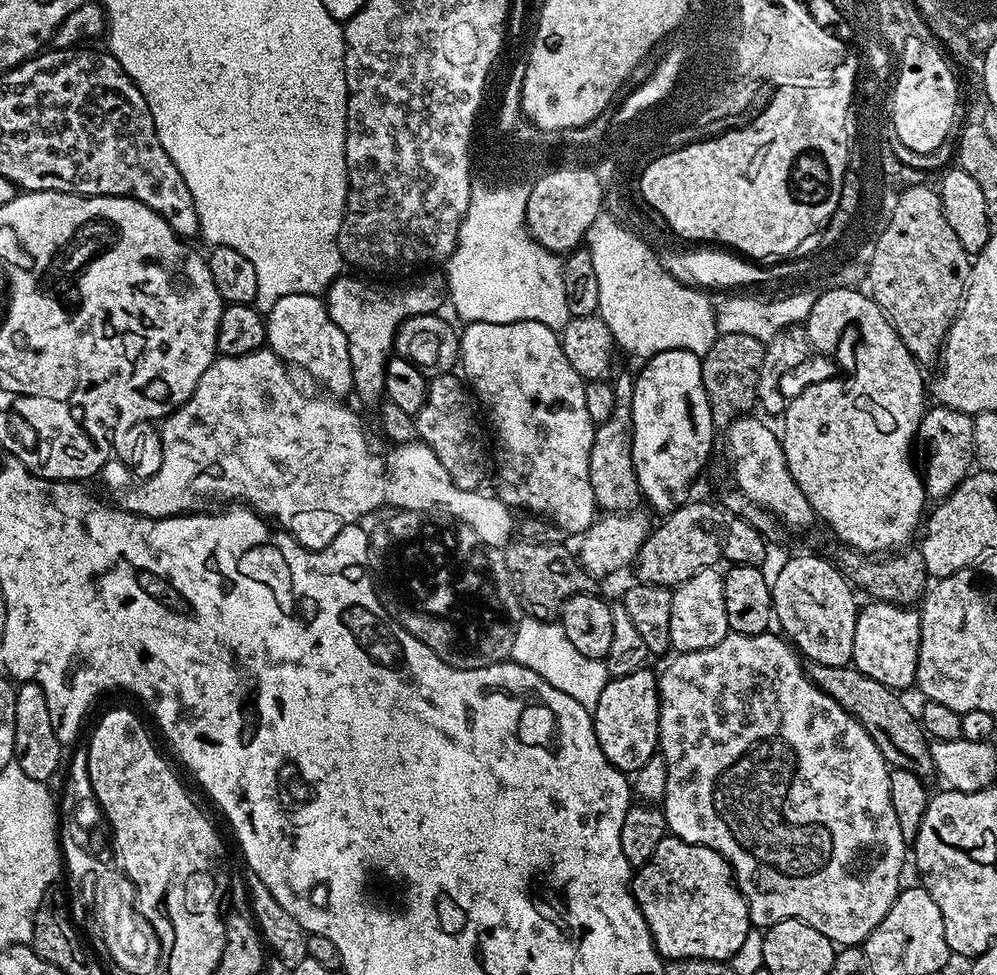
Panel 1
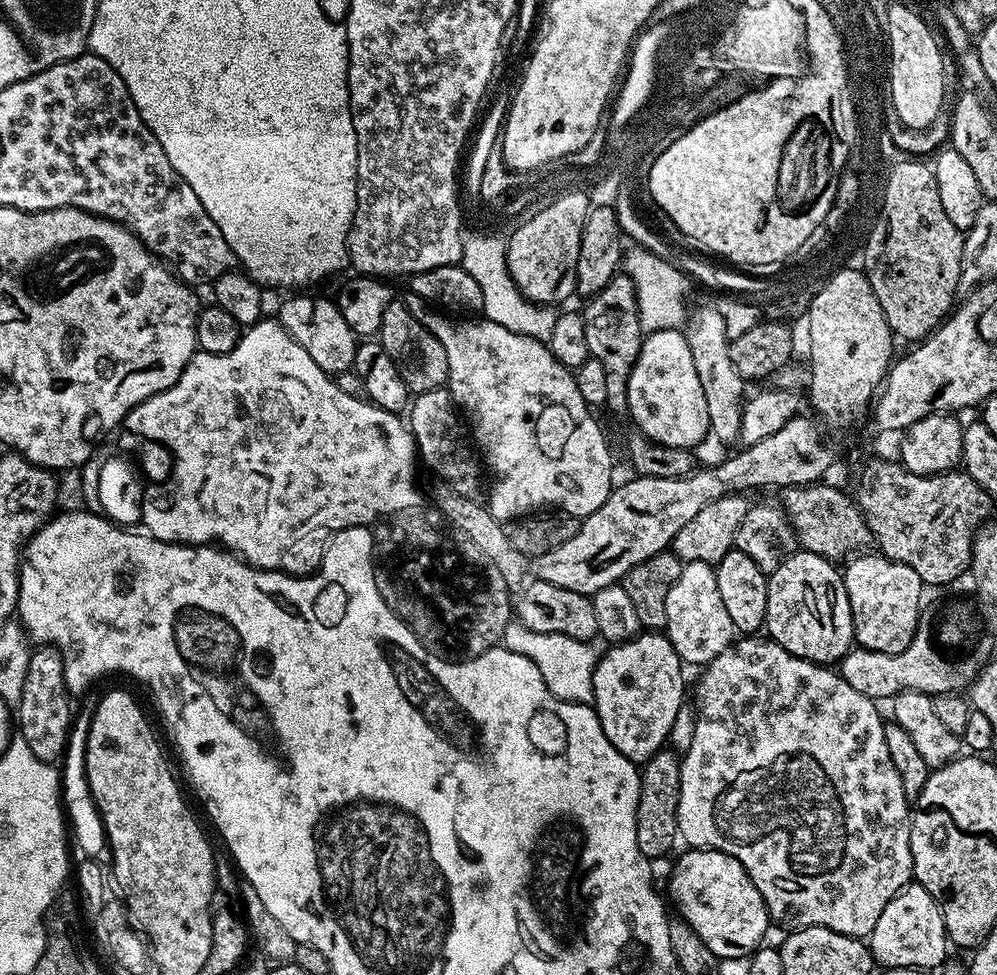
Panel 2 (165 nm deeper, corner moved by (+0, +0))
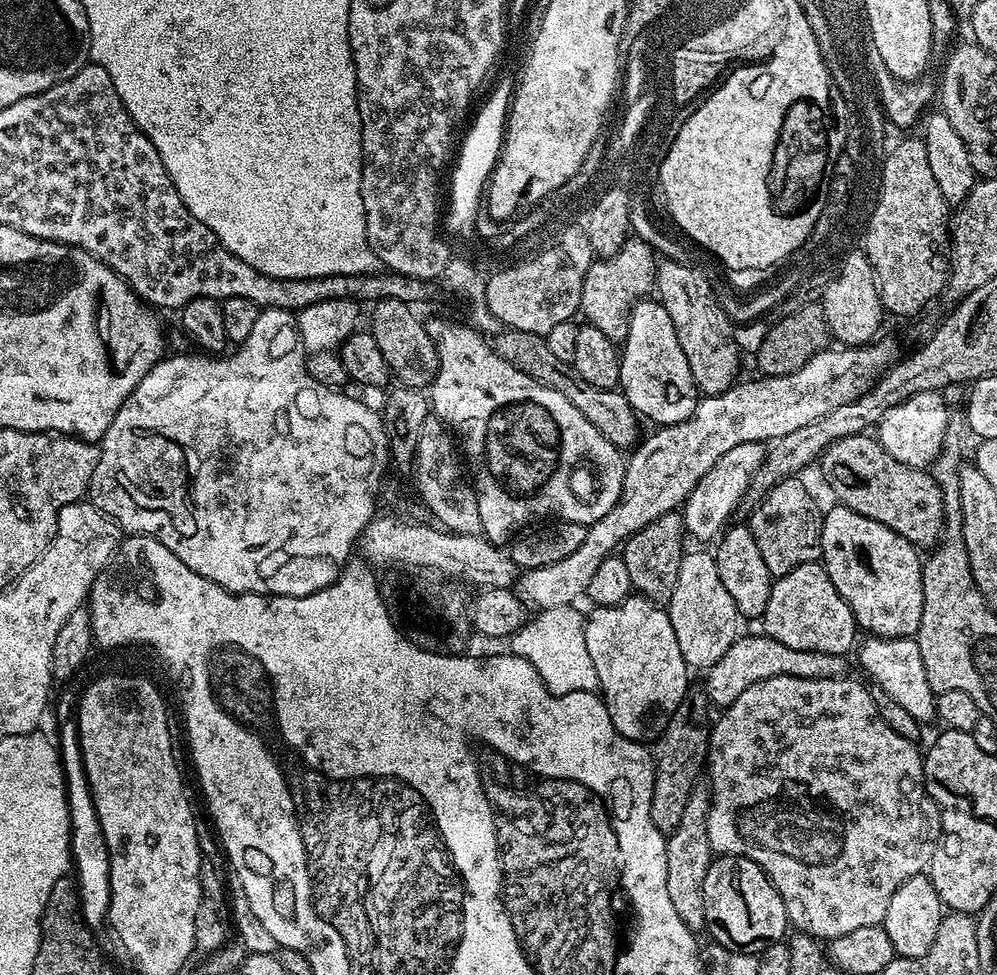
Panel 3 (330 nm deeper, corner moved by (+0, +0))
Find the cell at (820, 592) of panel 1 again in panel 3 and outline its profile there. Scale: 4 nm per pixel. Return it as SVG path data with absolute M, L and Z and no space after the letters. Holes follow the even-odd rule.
M820 562L798 566L794 570L790 570L790 574L779 577L773 583L770 590L770 602L766 602L762 623L764 623L763 631L767 635L773 636L778 642L782 642L782 646L790 646L794 650L812 650L822 654L844 656L851 650L852 643L854 643L853 648L857 643L858 625L854 614L848 603L842 598L842 594L838 594L834 582L830 582L828 571Z

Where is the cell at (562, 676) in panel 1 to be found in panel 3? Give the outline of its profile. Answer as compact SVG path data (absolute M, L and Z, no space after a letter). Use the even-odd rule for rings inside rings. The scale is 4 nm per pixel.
M567 604L537 611L533 620L531 617L521 624L517 632L513 632L506 640L507 651L511 655L526 658L526 662L530 662L530 666L538 670L542 682L556 696L575 692L596 692L600 687L598 670L594 670L590 650L586 650L586 616L578 609L579 607Z

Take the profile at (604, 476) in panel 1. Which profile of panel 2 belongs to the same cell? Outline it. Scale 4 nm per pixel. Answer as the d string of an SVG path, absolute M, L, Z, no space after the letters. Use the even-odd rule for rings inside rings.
M617 274L597 296L591 297L585 304L588 305L582 308L582 315L586 330L586 346L589 357L602 362L606 373L607 411L627 413L630 374L646 335L640 324L634 282L629 276Z

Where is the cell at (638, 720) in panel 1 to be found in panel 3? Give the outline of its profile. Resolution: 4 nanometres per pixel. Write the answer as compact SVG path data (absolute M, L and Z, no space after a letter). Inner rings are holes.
M639 594L627 596L614 606L593 607L591 611L592 613L587 613L584 622L586 650L590 650L594 670L598 670L598 692L608 708L610 718L626 739L637 742L655 741L666 722L670 722L674 710L678 710L678 702L682 702L690 687L690 669L682 658L682 650L678 650L678 638L674 638L674 626L670 626L668 613L661 605Z

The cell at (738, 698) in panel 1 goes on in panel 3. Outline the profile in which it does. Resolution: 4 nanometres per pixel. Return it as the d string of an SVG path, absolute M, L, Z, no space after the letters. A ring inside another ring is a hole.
M779 676L754 682L750 690L742 690L732 705L717 715L720 716L717 720L715 717L708 737L706 776L709 776L707 779L712 790L708 829L713 853L745 856L754 861L772 879L773 886L786 906L789 925L795 931L810 934L821 942L842 938L842 934L862 930L862 926L883 925L886 906L890 906L894 890L898 890L906 878L921 875L930 860L930 843L924 838L920 804L914 800L923 791L924 785L924 757L921 749L916 749L917 745L902 734L890 730L888 723L878 714L878 706L874 706L871 691L867 687L864 689L858 681L848 679Z

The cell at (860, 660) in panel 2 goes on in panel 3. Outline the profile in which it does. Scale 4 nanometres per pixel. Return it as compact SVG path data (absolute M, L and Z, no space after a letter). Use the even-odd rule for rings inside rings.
M759 634L760 636L737 635L736 640L714 662L714 666L707 669L708 676L702 681L704 692L708 695L709 705L713 709L723 710L732 705L734 698L742 694L742 690L750 690L754 682L762 682L766 678L778 678L779 676L793 676L794 678L830 678L835 680L843 677L844 656L834 654L822 654L812 650L794 650L790 646L782 646L782 642L775 640L773 636Z

